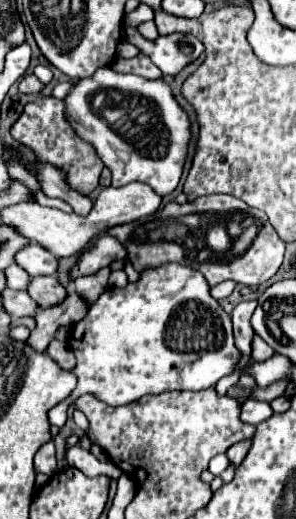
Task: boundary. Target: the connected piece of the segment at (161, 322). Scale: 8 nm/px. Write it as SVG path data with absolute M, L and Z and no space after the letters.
M161 264L145 268L137 282L125 288L107 288L89 308L87 316L75 324L67 336L77 364L71 370L77 376L75 392L49 410L49 422L61 428L67 420L69 406L83 394L93 394L109 406L121 406L139 400L145 394L165 390L205 390L215 386L223 376L233 374L241 360L241 352L233 342L231 318L211 296L209 284L201 272L183 264Z

